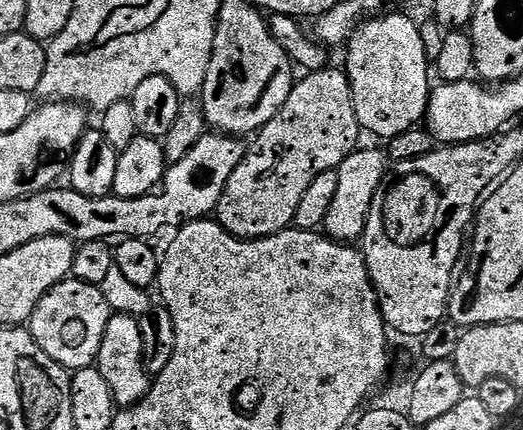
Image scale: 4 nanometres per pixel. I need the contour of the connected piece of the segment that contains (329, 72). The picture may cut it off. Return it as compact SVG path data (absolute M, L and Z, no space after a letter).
M326 66L304 76L304 80L302 77L289 94L289 102L285 102L283 111L259 129L254 137L256 148L252 147L244 156L241 166L233 170L221 194L217 209L219 225L242 240L259 240L262 236L273 236L292 227L301 206L301 198L305 198L305 190L309 190L309 186L321 173L338 169L345 157L360 147L361 129L355 109L355 95L346 71L339 69L338 72L332 66Z

